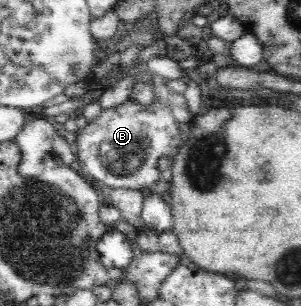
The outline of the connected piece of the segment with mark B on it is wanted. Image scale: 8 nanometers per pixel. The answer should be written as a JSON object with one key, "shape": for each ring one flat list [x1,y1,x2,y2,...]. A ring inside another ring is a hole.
{"shape":[[129,97,121,104,102,108,96,117,87,121,85,127,75,131,78,170,86,179,98,181,107,190,123,188,147,192,153,185,159,185,159,158,167,158,171,162,185,143,187,129,179,129,179,125,171,108,158,97,153,97,148,105]]}

